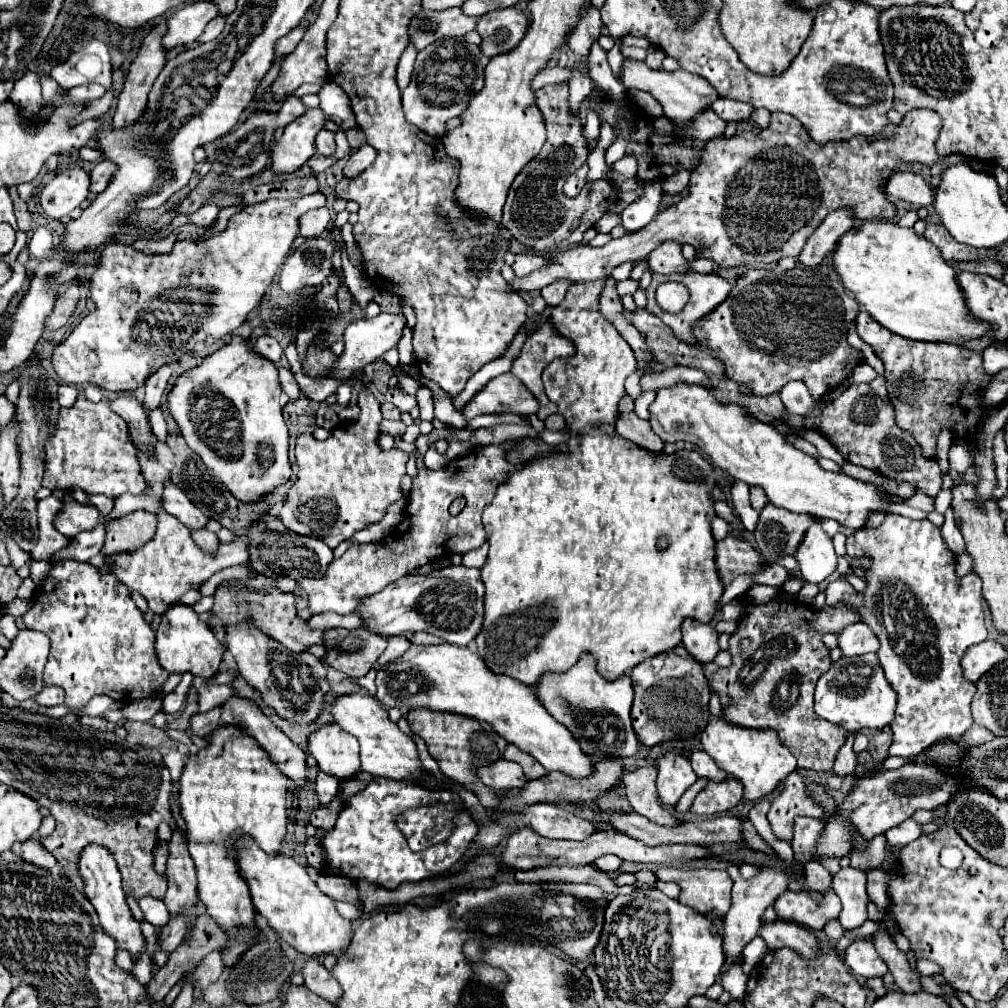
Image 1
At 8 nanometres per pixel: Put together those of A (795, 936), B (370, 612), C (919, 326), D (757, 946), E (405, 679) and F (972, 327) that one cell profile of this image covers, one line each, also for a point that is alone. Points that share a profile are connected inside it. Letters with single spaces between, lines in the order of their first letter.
A
B
C F
D
E

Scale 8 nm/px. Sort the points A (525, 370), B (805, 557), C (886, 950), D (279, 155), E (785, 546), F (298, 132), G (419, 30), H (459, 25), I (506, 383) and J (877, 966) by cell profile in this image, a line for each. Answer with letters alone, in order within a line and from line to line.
A
B
C
D F
E
G H
I
J

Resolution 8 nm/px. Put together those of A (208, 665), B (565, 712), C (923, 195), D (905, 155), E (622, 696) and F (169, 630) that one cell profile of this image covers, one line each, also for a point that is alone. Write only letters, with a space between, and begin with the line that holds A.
A F
B E
C
D

